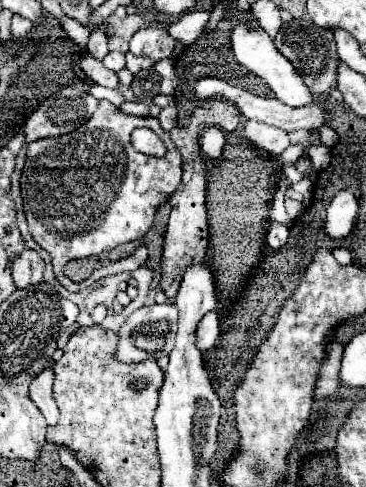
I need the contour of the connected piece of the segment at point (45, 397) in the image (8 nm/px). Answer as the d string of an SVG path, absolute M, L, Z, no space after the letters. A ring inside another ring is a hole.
M51 369L41 371L29 385L29 397L37 405L37 409L43 413L47 423L57 425L59 423L59 409L53 399L51 385L53 385L53 371Z

